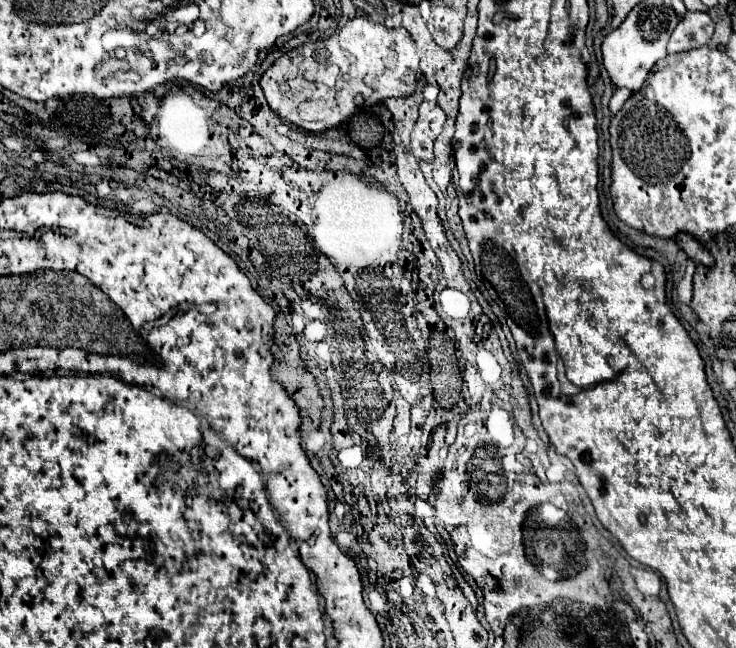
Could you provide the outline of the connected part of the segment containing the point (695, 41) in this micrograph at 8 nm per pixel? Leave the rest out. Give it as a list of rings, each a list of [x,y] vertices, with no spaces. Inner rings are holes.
[[[686,12],[686,16],[678,22],[678,26],[672,32],[668,54],[702,48],[710,42],[712,34],[714,34],[714,20],[708,14]]]

